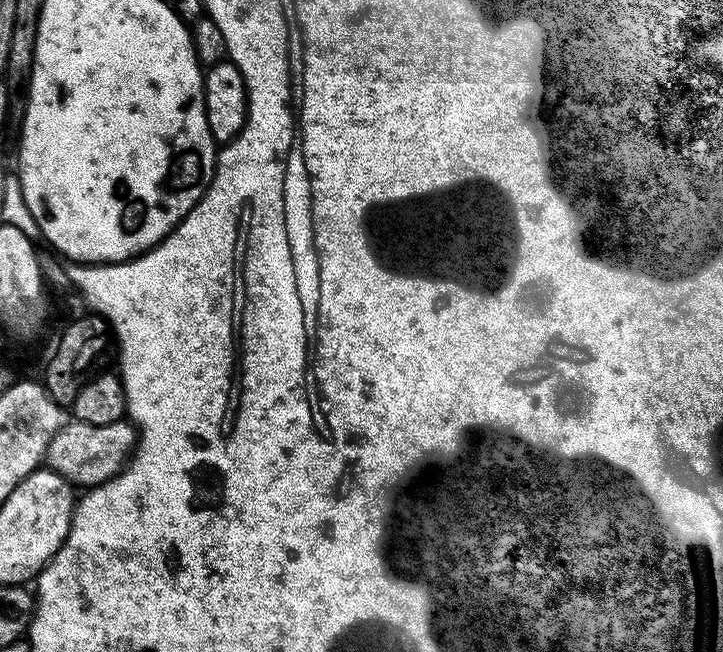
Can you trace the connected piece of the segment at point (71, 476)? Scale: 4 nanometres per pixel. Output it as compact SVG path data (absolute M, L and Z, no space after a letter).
M72 418L63 424L48 443L46 464L73 486L81 484L84 490L95 488L122 471L135 449L137 439L138 433L127 419L110 422L106 426L94 426Z

